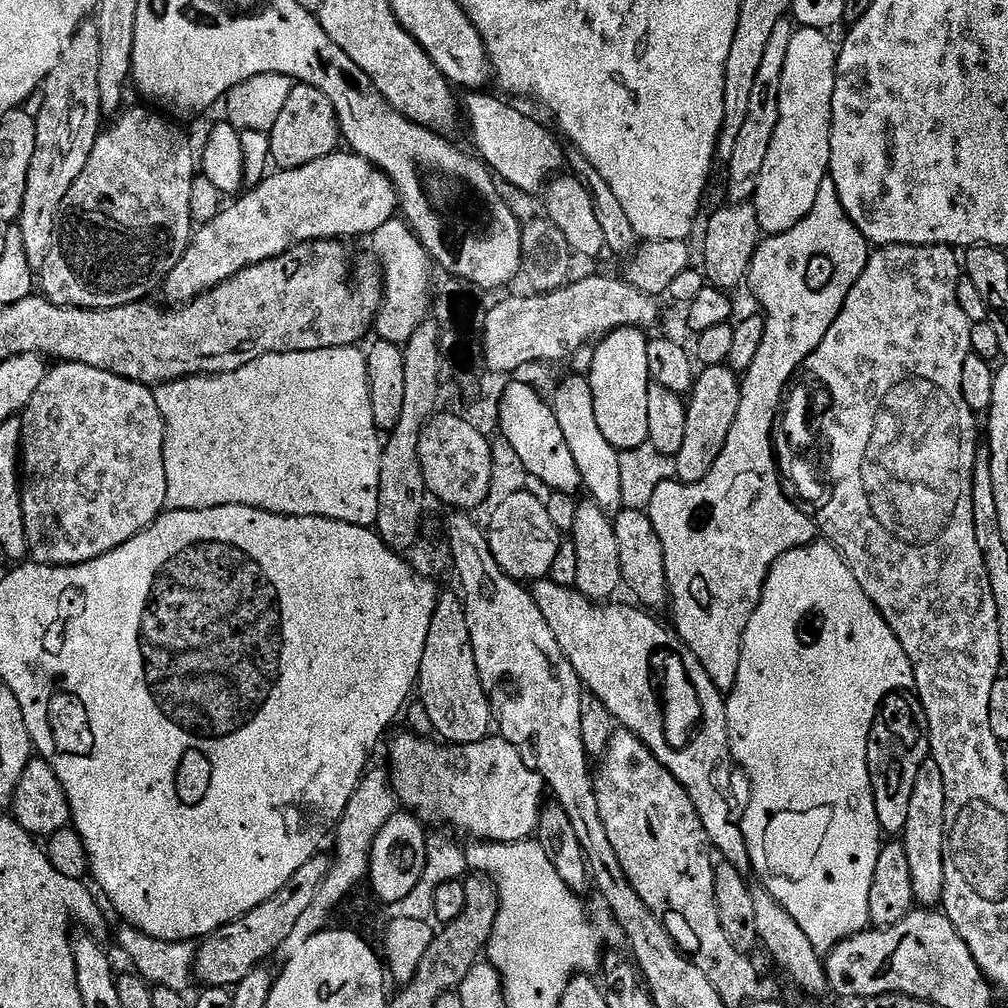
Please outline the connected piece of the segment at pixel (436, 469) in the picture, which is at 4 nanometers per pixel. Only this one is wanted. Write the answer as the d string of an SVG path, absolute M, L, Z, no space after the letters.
M437 411L431 416L422 430L422 438L418 442L418 458L422 462L424 487L432 492L444 504L449 504L452 510L472 510L476 508L494 490L492 477L492 447L489 437L484 436L467 422L463 415L455 416L452 412Z

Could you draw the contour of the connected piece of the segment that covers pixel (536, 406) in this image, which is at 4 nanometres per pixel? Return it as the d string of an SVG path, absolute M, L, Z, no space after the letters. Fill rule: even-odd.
M514 378L504 390L499 406L501 437L514 448L529 477L544 482L551 491L577 495L583 489L583 484L570 446L563 437L551 405L529 384L529 381Z

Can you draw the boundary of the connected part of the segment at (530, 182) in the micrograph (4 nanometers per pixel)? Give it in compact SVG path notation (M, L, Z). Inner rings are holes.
M472 90L462 100L463 111L464 108L468 111L468 124L472 127L472 140L476 143L479 159L505 185L513 184L524 192L539 193L563 169L560 168L563 164L565 167L566 156L564 160L559 142L538 121L523 116L514 105L486 93L484 90Z

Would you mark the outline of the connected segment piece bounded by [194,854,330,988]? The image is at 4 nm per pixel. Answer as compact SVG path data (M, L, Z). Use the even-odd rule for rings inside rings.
M324 854L310 858L310 862L306 862L306 866L302 866L302 870L298 870L298 874L294 874L294 878L290 878L290 882L286 882L286 886L282 886L282 890L278 890L278 894L274 894L274 898L266 898L266 902L262 902L262 906L254 906L254 910L250 910L242 918L238 918L234 922L222 926L218 931L203 937L196 950L195 979L201 980L201 985L210 988L235 986L242 982L242 978L246 978L246 974L250 974L263 965L260 963L267 956L274 955L276 951L279 953L283 949L286 938L290 938L290 934L294 934L294 926L298 926L298 918L302 918L302 914L306 914L306 910L310 910L310 902L314 902L321 882L328 876L329 867L329 857L324 857Z

